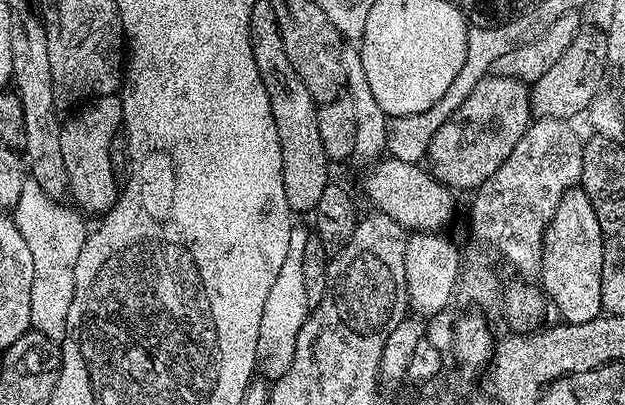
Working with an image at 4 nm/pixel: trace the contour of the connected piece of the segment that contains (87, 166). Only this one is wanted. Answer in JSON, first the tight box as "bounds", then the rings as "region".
{"bounds":[61,94,124,215],"region":[[[113,94],[111,96],[101,96],[92,98],[86,102],[77,112],[79,112],[69,123],[64,122],[61,127],[61,154],[67,172],[68,194],[72,196],[74,206],[84,214],[97,213],[104,215],[117,201],[119,192],[119,183],[115,181],[117,176],[110,159],[110,147],[115,137],[118,136],[122,128],[124,117],[122,115],[122,103],[120,96]]]}

